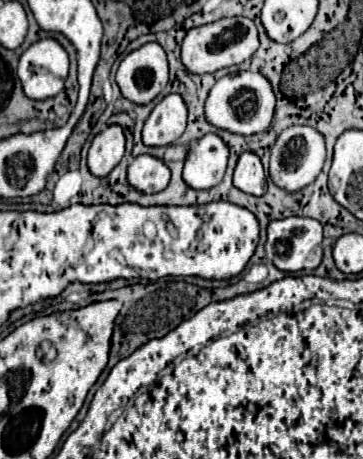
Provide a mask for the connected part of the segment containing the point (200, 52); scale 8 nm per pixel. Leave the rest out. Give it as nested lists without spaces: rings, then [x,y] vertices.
[[[233,16],[191,28],[181,44],[181,60],[189,72],[207,74],[219,68],[229,68],[245,62],[255,54],[257,48],[259,48],[259,38],[255,22],[245,16]]]

